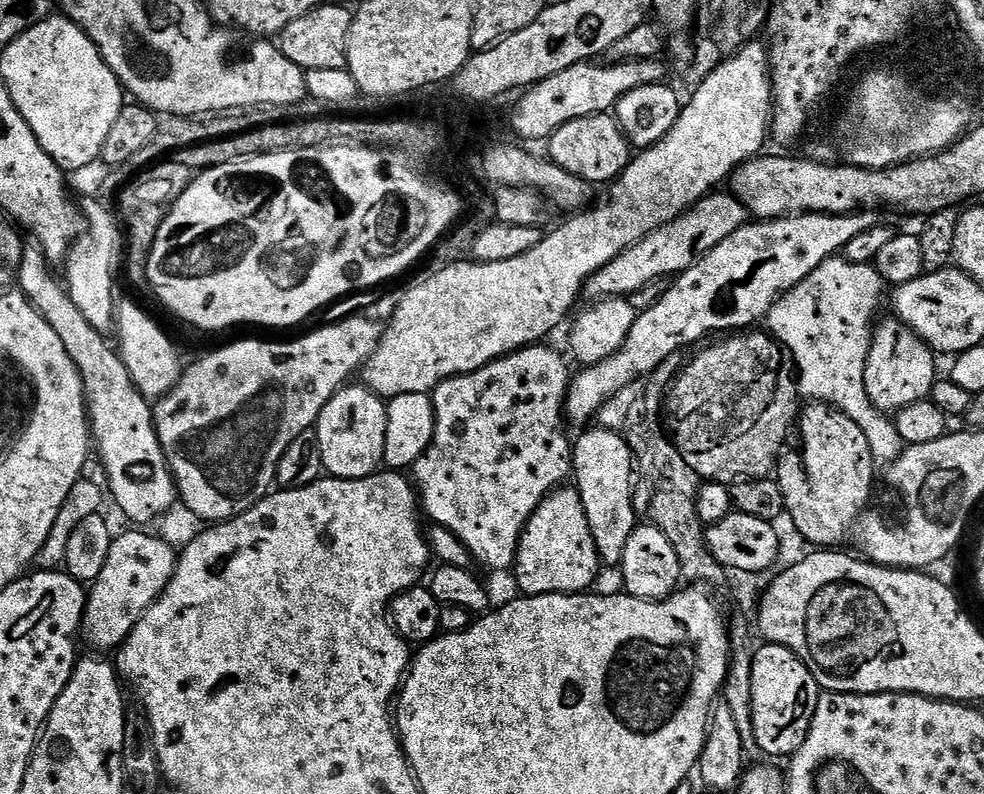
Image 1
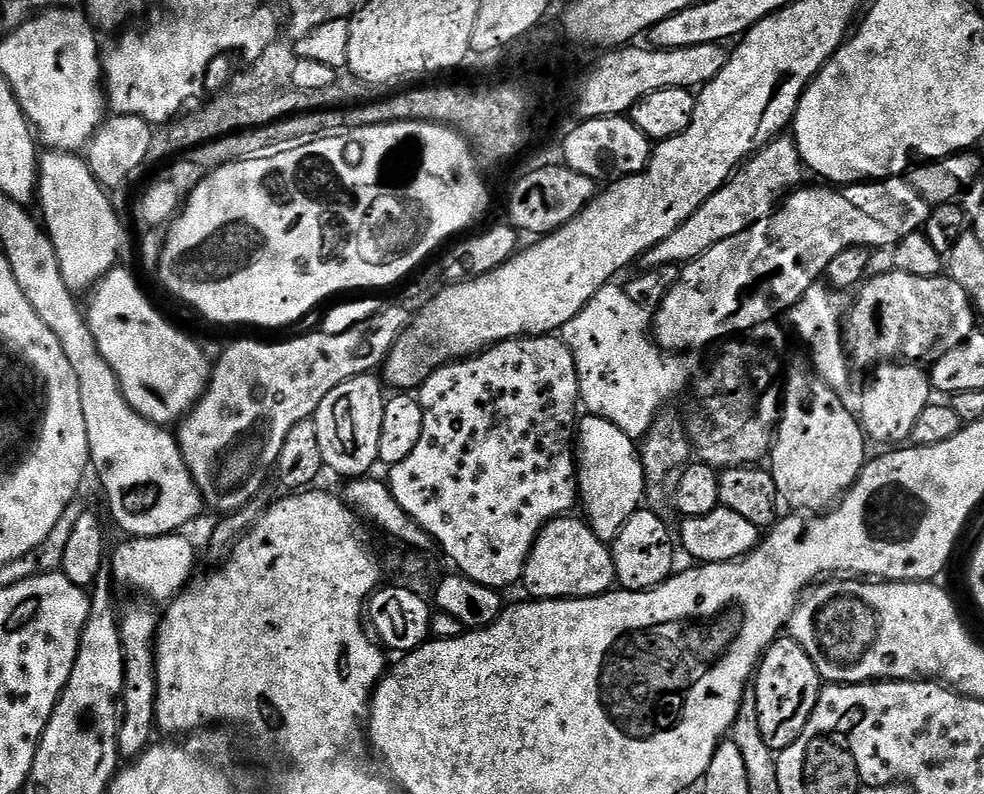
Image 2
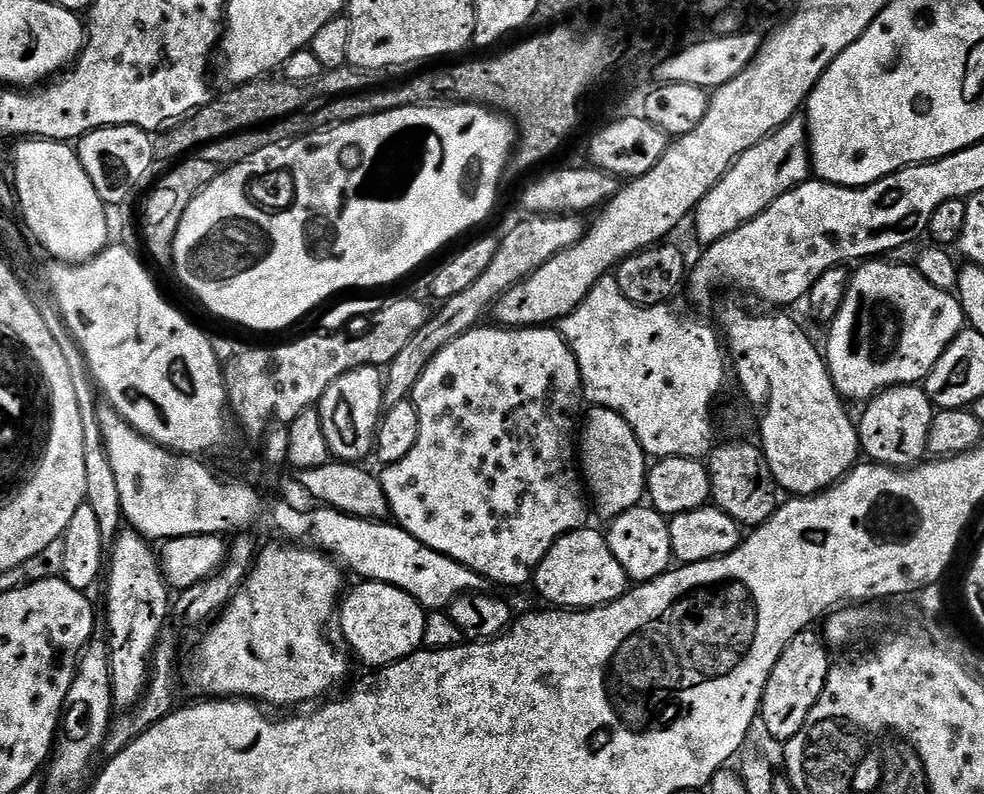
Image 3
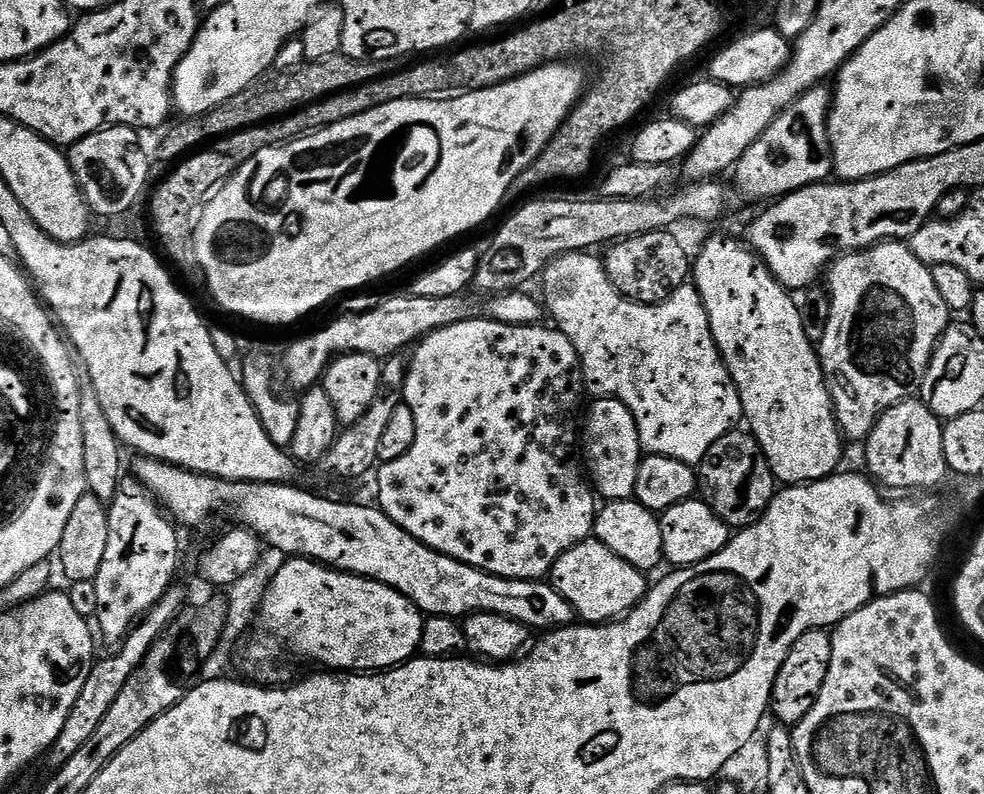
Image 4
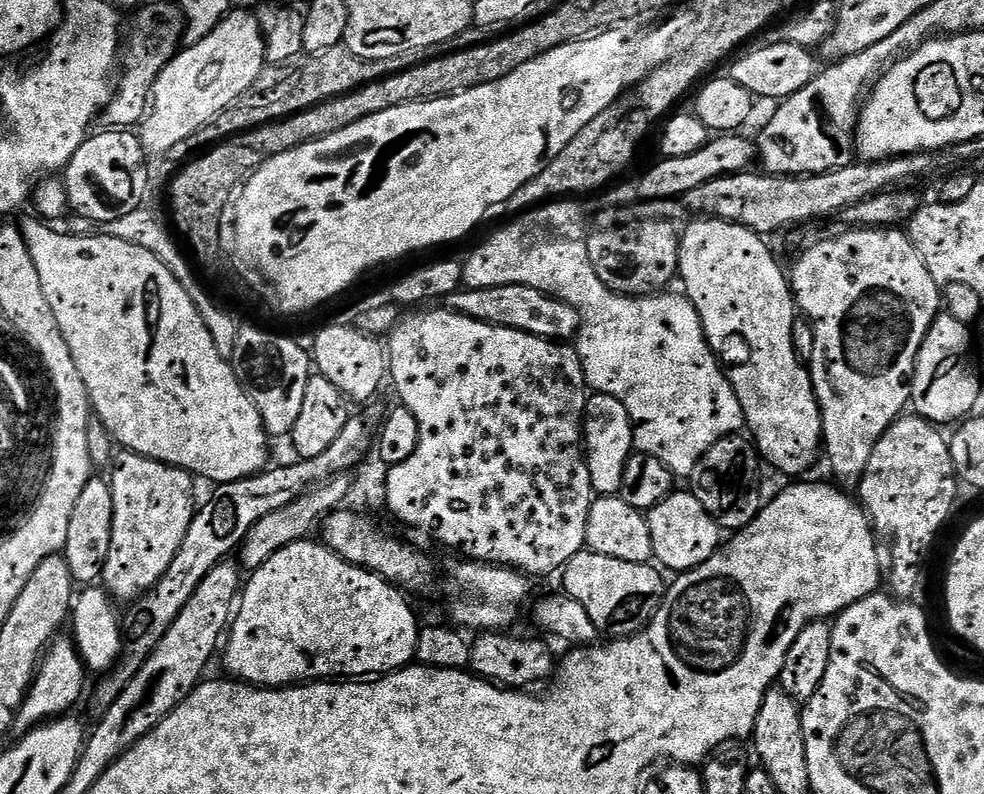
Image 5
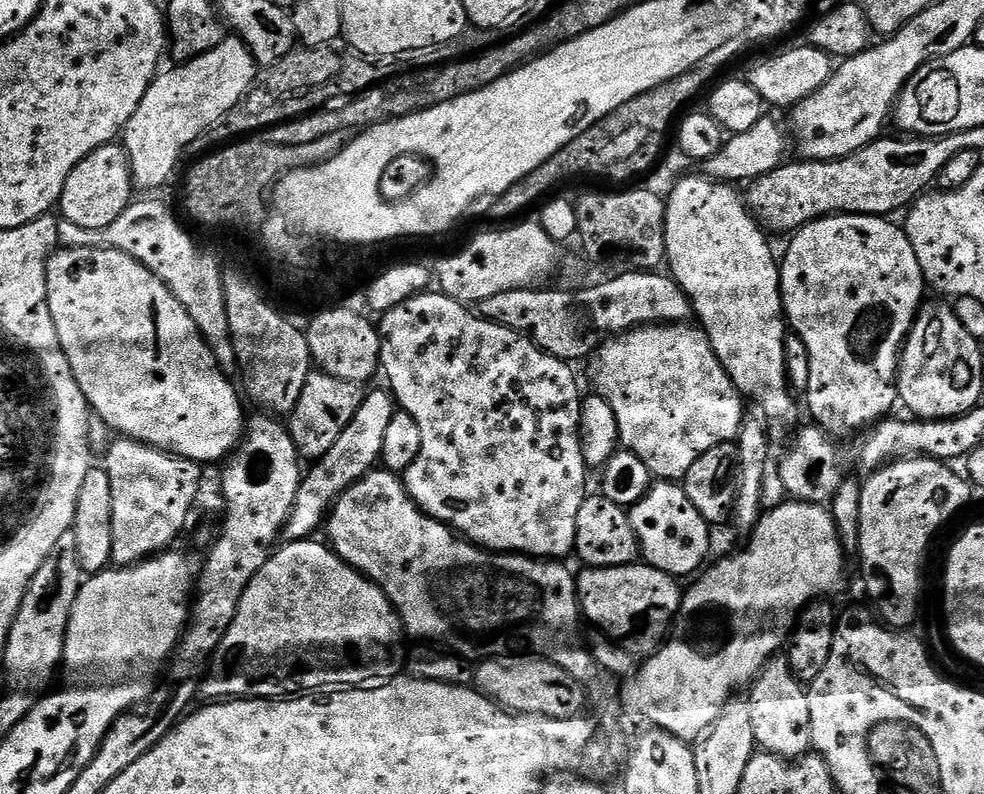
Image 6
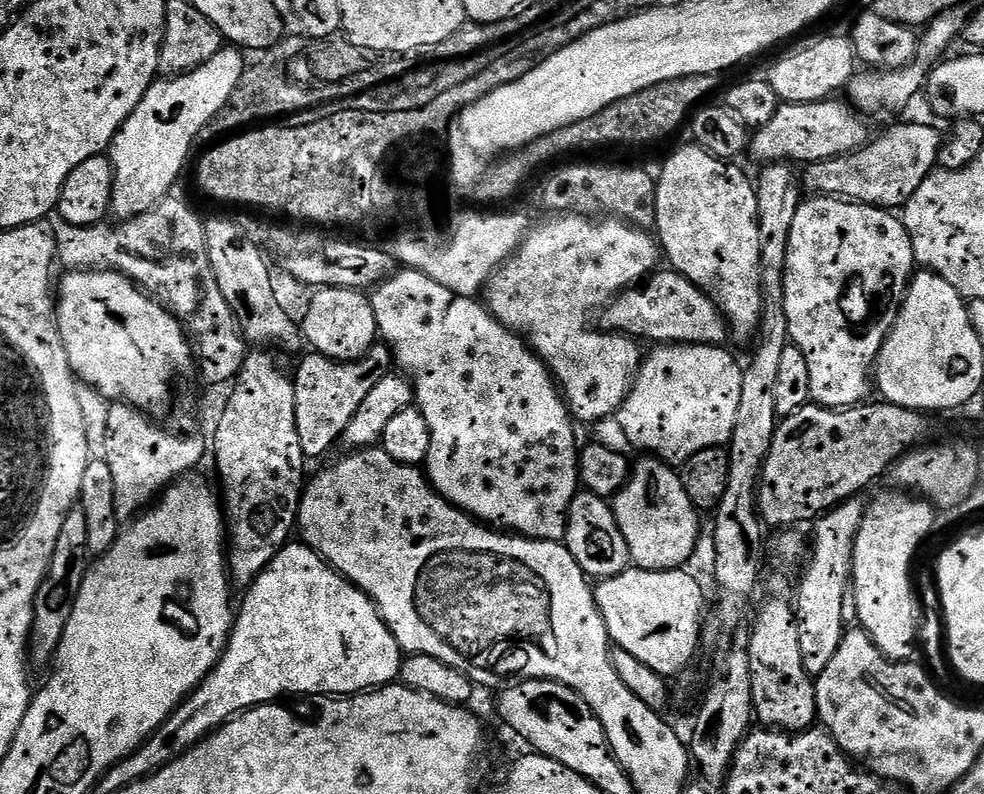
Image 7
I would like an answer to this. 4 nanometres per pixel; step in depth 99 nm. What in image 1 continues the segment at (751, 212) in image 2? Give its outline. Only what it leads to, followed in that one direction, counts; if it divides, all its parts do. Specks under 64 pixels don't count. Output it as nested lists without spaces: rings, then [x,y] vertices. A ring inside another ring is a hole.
[[[716,190],[693,204],[674,222],[654,230],[645,240],[639,240],[633,248],[627,248],[614,262],[602,266],[585,284],[583,295],[595,302],[605,298],[626,298],[634,290],[642,290],[651,280],[672,278],[692,267],[700,257],[718,246],[734,230],[749,223],[750,213],[740,200],[724,190]]]

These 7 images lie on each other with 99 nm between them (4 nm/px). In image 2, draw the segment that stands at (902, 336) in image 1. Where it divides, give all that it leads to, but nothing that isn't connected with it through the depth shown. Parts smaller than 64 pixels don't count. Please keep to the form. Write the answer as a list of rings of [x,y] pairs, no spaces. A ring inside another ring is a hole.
[[[889,362],[881,364],[871,373],[872,381],[865,386],[864,397],[860,400],[860,412],[858,408],[860,426],[864,430],[865,437],[871,443],[873,440],[876,444],[884,444],[880,446],[900,446],[911,441],[914,422],[918,422],[922,410],[926,410],[926,406],[933,403],[934,400],[932,377],[927,371],[923,372],[920,368],[923,367],[912,362]]]

